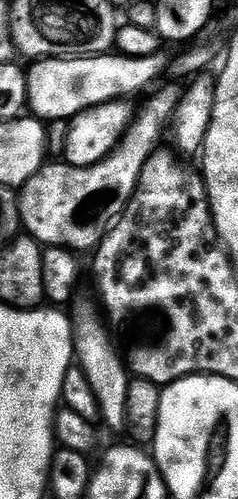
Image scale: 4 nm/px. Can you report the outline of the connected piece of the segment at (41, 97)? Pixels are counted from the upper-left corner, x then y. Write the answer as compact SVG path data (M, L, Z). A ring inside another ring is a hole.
M116 52L99 55L42 58L27 67L28 106L41 120L70 120L102 103L131 97L150 85L164 66L163 57L130 58ZM32 66L32 67L31 67Z

